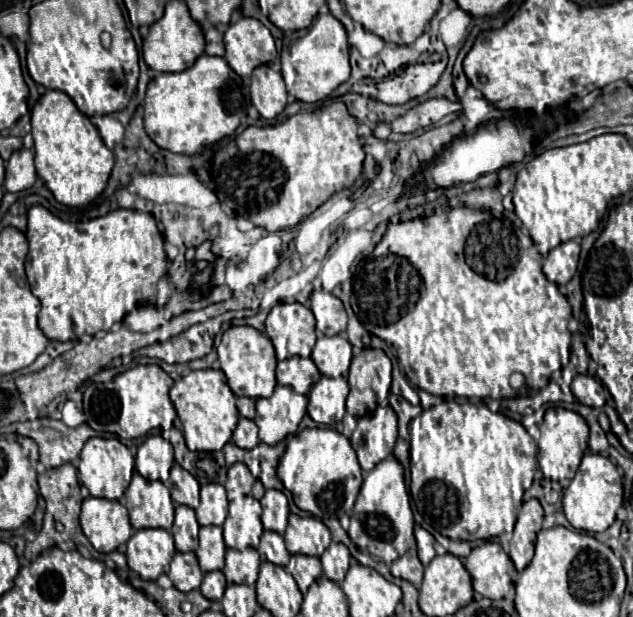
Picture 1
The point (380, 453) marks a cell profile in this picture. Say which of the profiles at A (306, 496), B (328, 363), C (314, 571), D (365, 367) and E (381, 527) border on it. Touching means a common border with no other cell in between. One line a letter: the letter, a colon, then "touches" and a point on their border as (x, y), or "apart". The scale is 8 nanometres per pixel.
A: touches (356, 455)
B: apart
C: apart
D: touches (369, 413)
E: touches (378, 464)

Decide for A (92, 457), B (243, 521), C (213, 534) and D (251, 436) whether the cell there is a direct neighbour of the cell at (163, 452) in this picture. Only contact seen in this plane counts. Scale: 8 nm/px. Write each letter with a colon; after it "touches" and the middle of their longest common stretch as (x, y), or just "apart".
A: touches (135, 461)
B: apart
C: apart
D: apart

